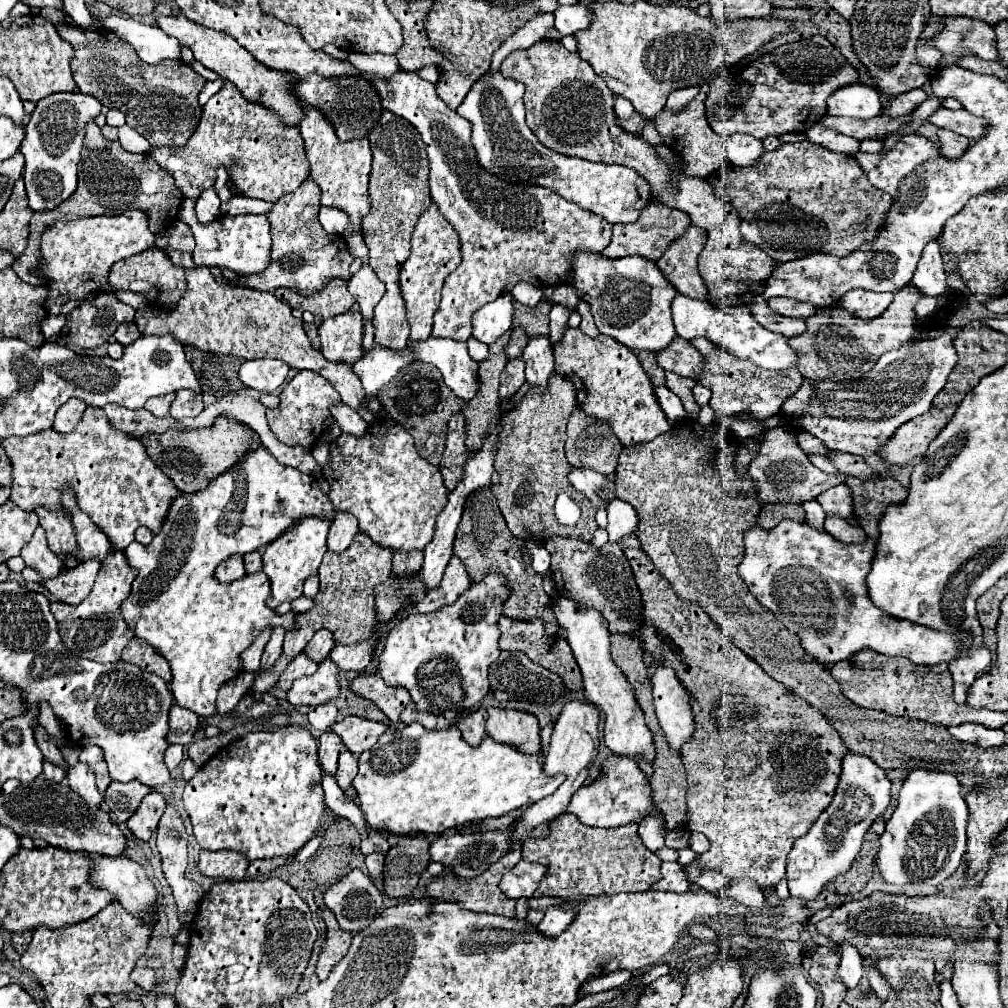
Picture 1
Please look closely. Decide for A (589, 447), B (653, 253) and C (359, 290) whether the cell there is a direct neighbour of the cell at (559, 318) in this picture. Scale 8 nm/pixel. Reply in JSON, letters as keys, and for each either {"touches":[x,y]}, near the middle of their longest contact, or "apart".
{"A":"apart","B":"apart","C":"apart"}

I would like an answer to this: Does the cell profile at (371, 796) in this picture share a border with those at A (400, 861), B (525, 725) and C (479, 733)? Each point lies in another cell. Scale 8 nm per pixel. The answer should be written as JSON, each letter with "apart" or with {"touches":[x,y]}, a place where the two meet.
{"A":{"touches":[410,833]},"B":{"touches":[512,744]},"C":{"touches":[466,740]}}

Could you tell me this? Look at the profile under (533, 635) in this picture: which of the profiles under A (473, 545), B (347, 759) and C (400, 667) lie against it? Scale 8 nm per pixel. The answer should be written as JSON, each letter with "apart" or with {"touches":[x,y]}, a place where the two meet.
{"A":{"touches":[531,618]},"B":"apart","C":{"touches":[500,632]}}

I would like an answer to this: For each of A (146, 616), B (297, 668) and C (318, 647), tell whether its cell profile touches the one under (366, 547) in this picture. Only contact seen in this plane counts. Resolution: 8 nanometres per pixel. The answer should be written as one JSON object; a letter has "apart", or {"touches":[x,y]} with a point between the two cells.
{"A":{"touches":[293,623]},"B":{"touches":[287,665]},"C":{"touches":[316,632]}}

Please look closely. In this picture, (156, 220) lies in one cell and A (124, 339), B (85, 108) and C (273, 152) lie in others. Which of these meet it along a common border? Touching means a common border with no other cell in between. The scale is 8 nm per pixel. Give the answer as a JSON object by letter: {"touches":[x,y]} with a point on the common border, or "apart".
{"A":"apart","B":{"touches":[77,171]},"C":{"touches":[168,173]}}

